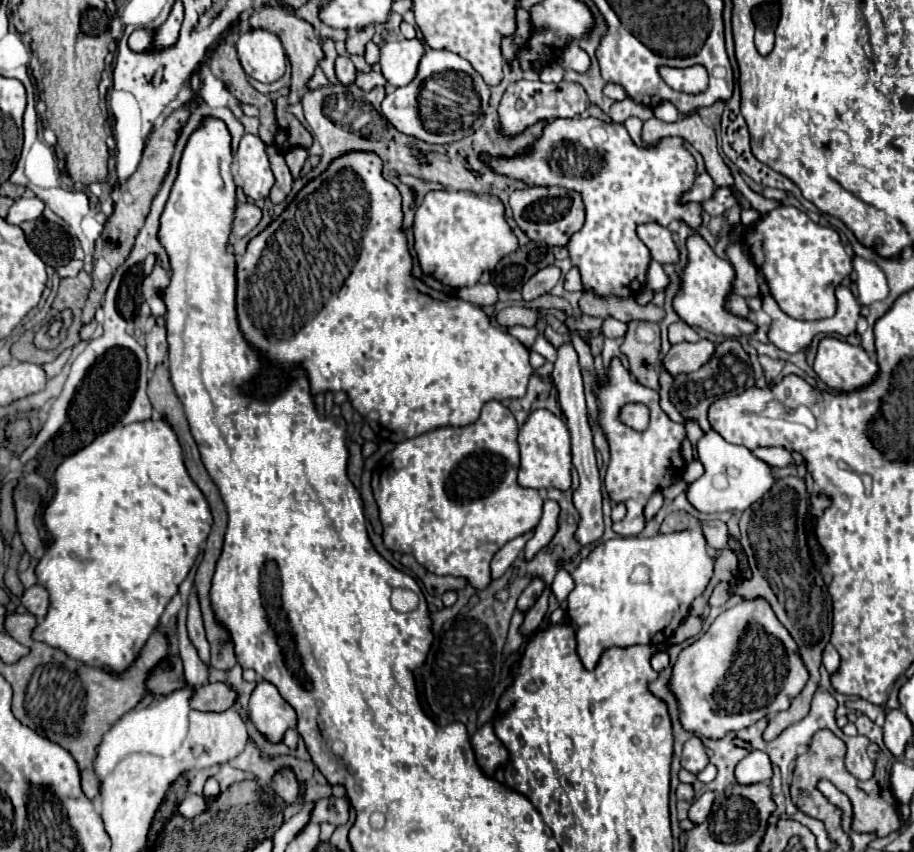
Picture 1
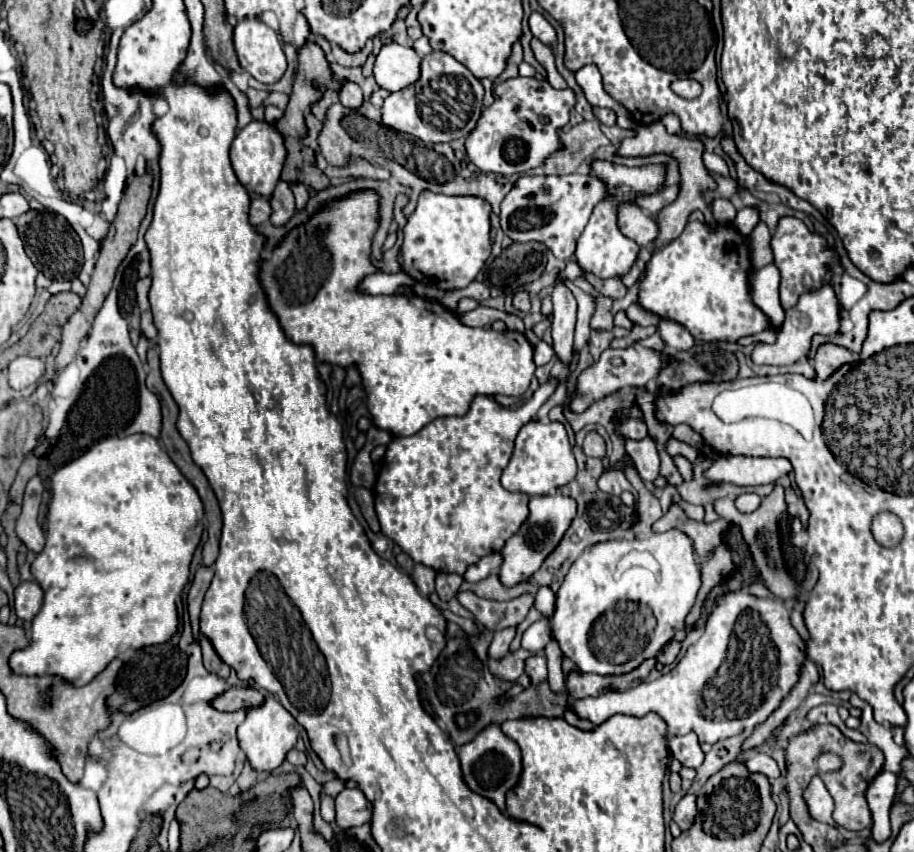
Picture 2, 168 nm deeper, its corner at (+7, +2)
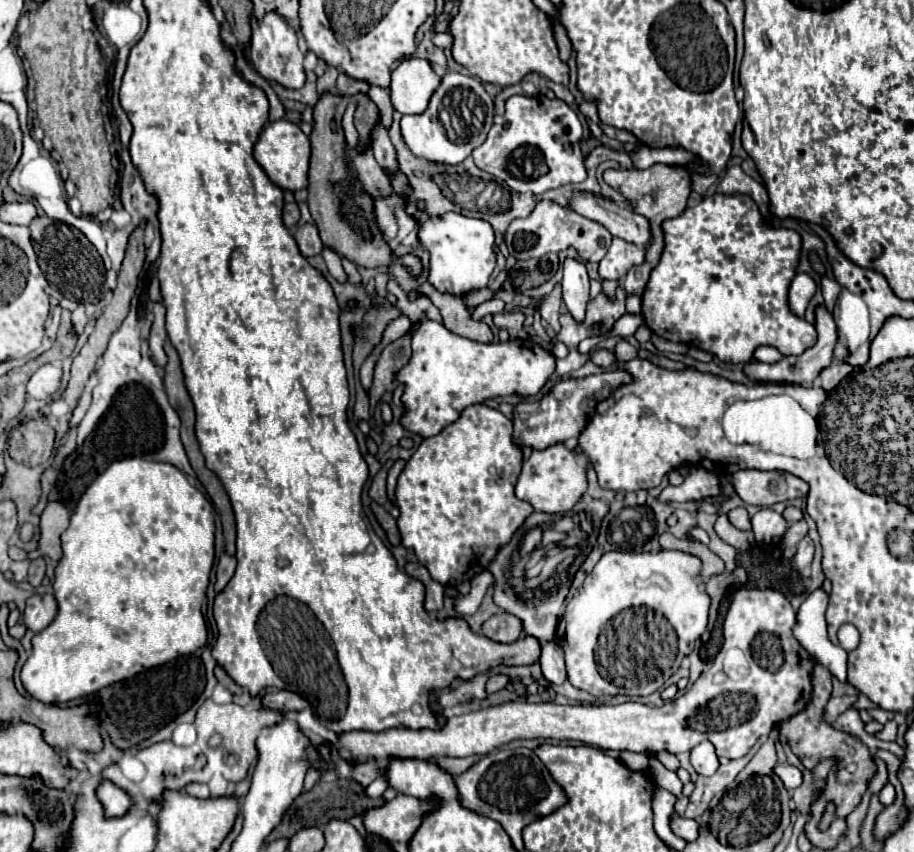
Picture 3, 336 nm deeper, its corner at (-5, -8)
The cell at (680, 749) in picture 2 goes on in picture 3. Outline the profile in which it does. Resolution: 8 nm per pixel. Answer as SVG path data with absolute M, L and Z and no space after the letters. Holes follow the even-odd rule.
M701 742L691 750L691 764L701 776L713 776L719 768L715 746L711 742Z

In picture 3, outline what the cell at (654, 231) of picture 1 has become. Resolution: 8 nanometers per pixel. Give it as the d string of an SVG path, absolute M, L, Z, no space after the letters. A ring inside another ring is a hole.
M601 194L573 196L569 200L569 208L593 222L603 224L613 236L619 236L641 248L651 242L649 222L645 216L629 210L627 206L619 206Z

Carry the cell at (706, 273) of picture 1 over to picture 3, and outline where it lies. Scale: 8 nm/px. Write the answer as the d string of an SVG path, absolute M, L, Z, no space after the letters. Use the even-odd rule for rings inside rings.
M745 194L707 196L699 204L689 206L681 216L665 220L661 228L665 234L665 246L659 264L651 270L641 312L645 324L657 336L671 342L697 346L729 364L749 362L759 346L775 346L785 356L803 354L813 346L817 340L815 326L805 318L795 316L789 308L789 286L797 274L801 254L801 236L795 230L771 226L767 220L763 220L757 204ZM727 218L739 218L733 232L729 232Z

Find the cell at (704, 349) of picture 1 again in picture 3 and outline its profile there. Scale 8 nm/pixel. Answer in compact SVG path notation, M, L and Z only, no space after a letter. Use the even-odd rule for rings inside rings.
M617 368L599 376L585 376L585 378L565 378L559 380L549 394L535 402L521 402L513 410L513 442L521 448L545 450L557 442L565 442L577 438L585 428L589 416L593 414L599 400L607 398L617 386L631 382L631 376Z

